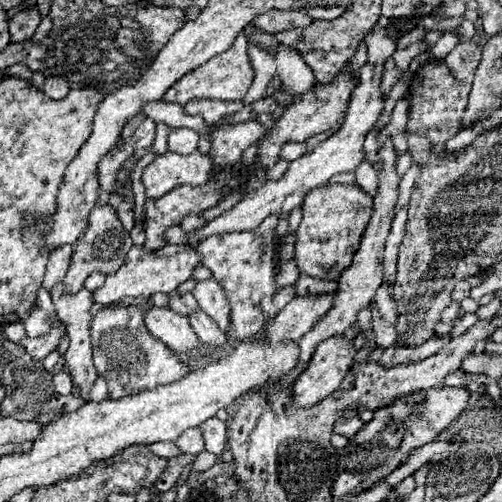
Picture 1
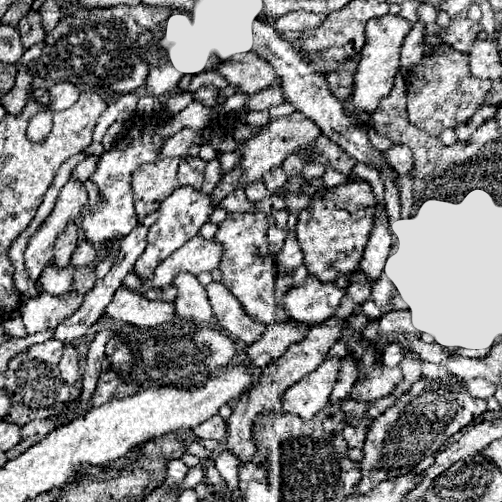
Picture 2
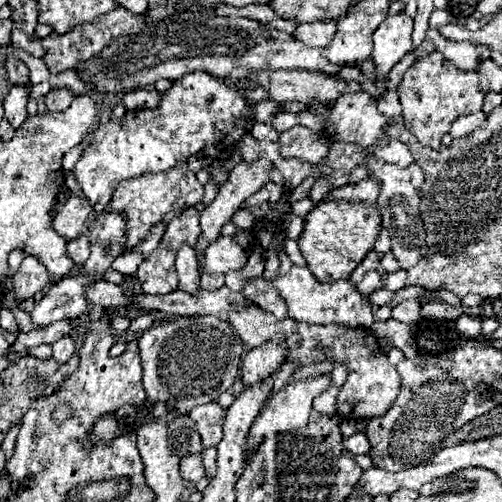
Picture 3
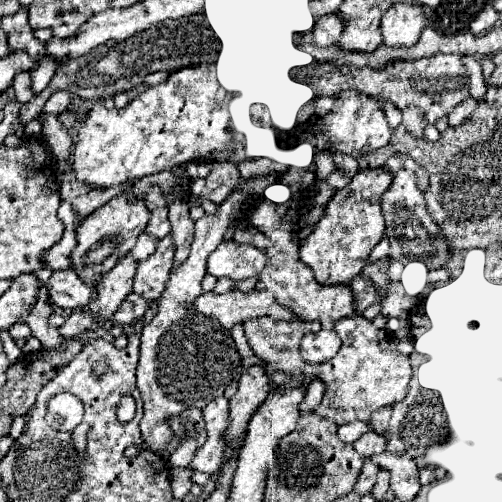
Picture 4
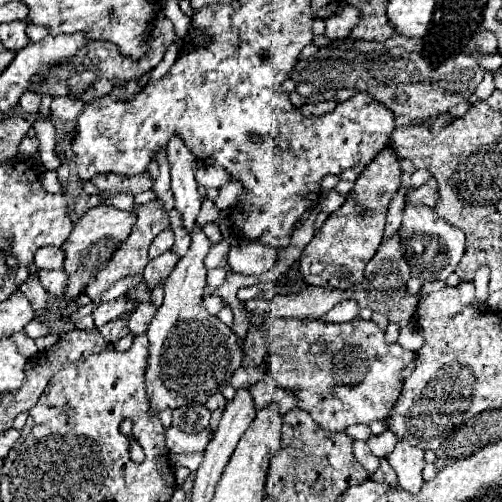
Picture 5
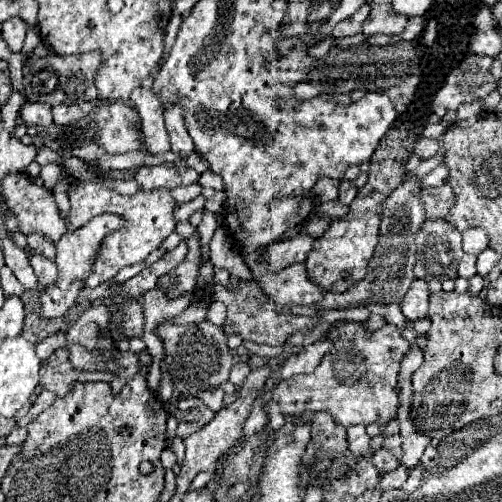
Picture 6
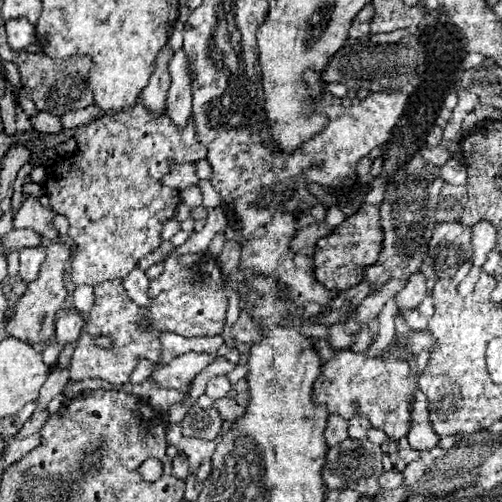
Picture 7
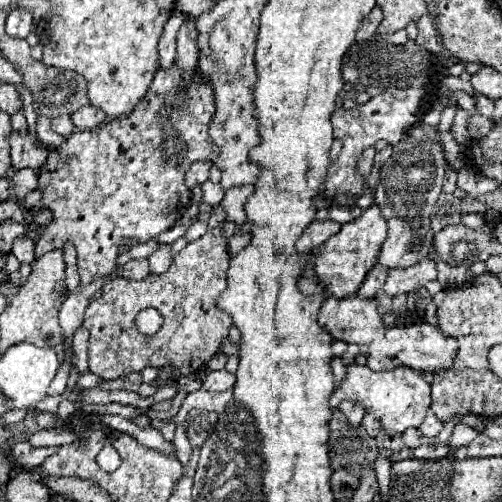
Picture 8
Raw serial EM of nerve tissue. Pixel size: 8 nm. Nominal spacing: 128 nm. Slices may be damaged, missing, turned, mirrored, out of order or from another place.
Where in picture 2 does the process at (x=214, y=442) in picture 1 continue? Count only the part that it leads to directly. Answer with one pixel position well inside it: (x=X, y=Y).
(x=216, y=429)

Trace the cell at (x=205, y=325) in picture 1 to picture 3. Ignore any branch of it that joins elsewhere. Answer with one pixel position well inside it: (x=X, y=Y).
(x=188, y=267)

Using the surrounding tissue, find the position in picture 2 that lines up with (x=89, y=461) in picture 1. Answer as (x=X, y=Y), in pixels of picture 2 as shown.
(x=100, y=460)

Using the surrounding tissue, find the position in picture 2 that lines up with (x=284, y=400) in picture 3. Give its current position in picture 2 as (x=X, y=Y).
(x=286, y=401)

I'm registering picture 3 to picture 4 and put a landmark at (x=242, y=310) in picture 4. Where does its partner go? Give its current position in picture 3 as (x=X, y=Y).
(x=248, y=309)

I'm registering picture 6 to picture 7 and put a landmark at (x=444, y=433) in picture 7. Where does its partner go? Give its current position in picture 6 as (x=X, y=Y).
(x=442, y=428)

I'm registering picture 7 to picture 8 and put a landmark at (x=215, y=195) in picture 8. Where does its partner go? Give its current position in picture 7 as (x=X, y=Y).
(x=210, y=196)

